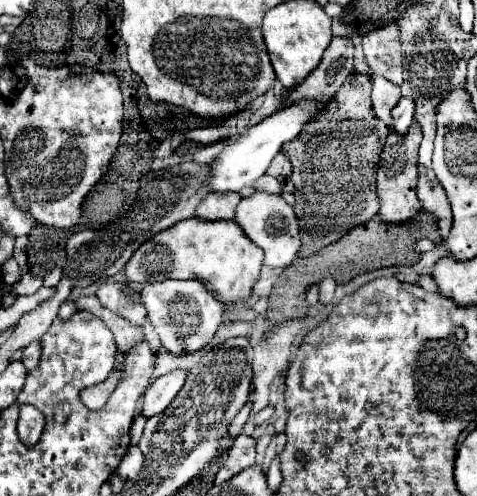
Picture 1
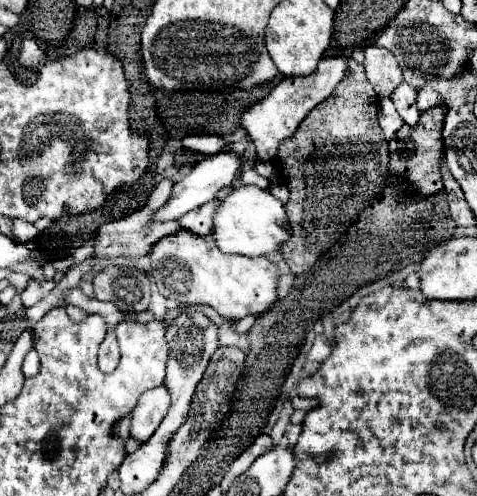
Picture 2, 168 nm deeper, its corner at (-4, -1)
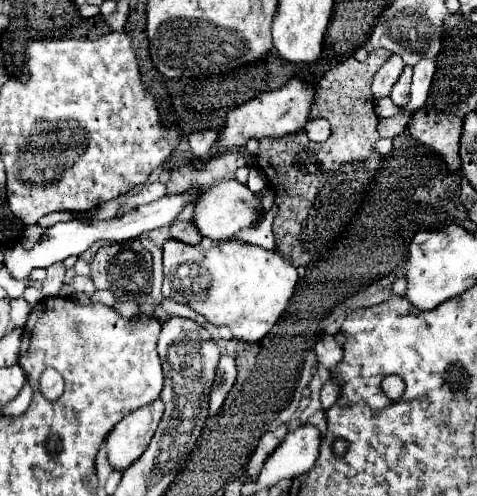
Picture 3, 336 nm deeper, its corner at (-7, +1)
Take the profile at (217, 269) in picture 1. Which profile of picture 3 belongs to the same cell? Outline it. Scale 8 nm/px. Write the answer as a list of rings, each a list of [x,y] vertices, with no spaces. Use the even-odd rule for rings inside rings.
[[[202,238],[200,244],[190,246],[180,240],[166,240],[164,242],[164,298],[188,304],[198,314],[206,316],[214,326],[228,326],[238,340],[256,342],[270,332],[276,320],[282,316],[294,288],[296,288],[296,268],[276,250],[264,250],[260,246],[242,242],[242,240],[228,240],[216,242]]]

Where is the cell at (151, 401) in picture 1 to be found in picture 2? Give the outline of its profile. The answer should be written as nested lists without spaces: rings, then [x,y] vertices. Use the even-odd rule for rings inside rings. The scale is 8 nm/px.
[[[165,386],[147,390],[139,398],[135,410],[131,412],[131,438],[147,442],[161,424],[161,418],[167,410],[169,410],[169,392],[165,390]]]

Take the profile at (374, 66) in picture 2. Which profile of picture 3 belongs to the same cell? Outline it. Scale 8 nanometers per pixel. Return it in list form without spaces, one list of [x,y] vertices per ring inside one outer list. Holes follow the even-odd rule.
[[[392,54],[392,56],[380,66],[380,70],[378,70],[376,76],[374,76],[372,96],[374,96],[374,98],[384,98],[384,96],[388,96],[390,90],[392,90],[392,86],[394,86],[396,80],[400,78],[402,70],[404,70],[404,62],[400,60],[400,56]]]

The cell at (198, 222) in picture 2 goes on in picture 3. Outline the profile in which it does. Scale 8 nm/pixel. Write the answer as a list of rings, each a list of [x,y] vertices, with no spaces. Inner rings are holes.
[[[178,220],[170,226],[170,232],[172,232],[172,238],[176,240],[182,240],[186,244],[198,244],[202,238],[200,238],[200,232],[196,232],[196,226],[192,224],[192,220]]]

